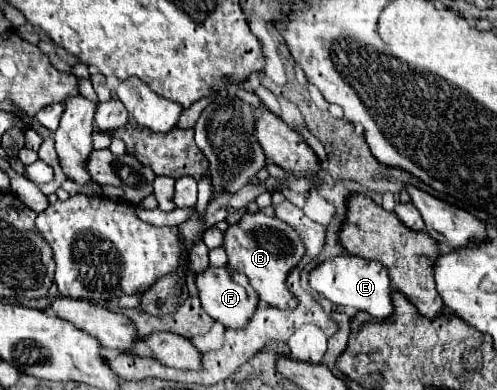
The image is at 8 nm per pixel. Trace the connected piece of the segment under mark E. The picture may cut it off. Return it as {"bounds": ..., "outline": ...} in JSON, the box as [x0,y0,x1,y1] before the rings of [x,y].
{"bounds":[309,254,393,318],"outline":[[[339,254],[335,258],[327,258],[325,262],[321,262],[309,272],[309,286],[337,306],[343,306],[343,308],[351,306],[375,318],[389,318],[389,314],[393,312],[391,282],[389,282],[387,270],[373,260],[369,262],[351,254]]]}

